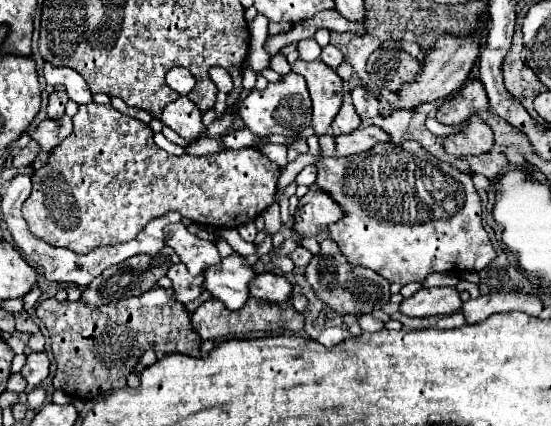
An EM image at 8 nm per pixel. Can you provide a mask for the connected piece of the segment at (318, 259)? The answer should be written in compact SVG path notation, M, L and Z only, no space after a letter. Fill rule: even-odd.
M330 240L322 242L320 254L310 260L310 264L304 270L304 276L312 286L312 290L316 292L316 296L338 314L354 314L354 316L370 314L372 310L382 308L390 298L388 280L382 280L382 276L370 272L368 268L350 268L350 264L346 264L346 256L342 256L338 252L338 246L330 244Z

